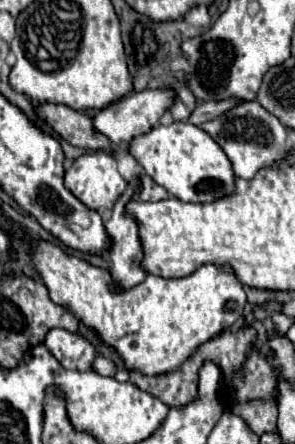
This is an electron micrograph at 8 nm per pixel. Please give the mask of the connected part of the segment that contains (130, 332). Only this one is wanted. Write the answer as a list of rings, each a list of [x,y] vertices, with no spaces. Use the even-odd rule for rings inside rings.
[[[35,238],[31,242],[31,260],[35,264],[37,274],[41,276],[43,284],[49,290],[49,298],[55,304],[67,308],[71,314],[75,314],[85,326],[95,328],[105,344],[117,348],[119,356],[123,358],[125,366],[129,370],[139,370],[147,376],[177,370],[197,350],[197,346],[201,346],[203,342],[221,334],[235,320],[239,320],[245,310],[245,302],[247,302],[243,284],[237,280],[237,276],[233,274],[233,268],[229,264],[223,264],[223,266],[203,264],[195,272],[191,272],[189,276],[183,276],[183,278],[161,278],[161,276],[149,274],[135,288],[123,290],[117,294],[111,286],[111,276],[107,270],[63,252],[53,242]]]

